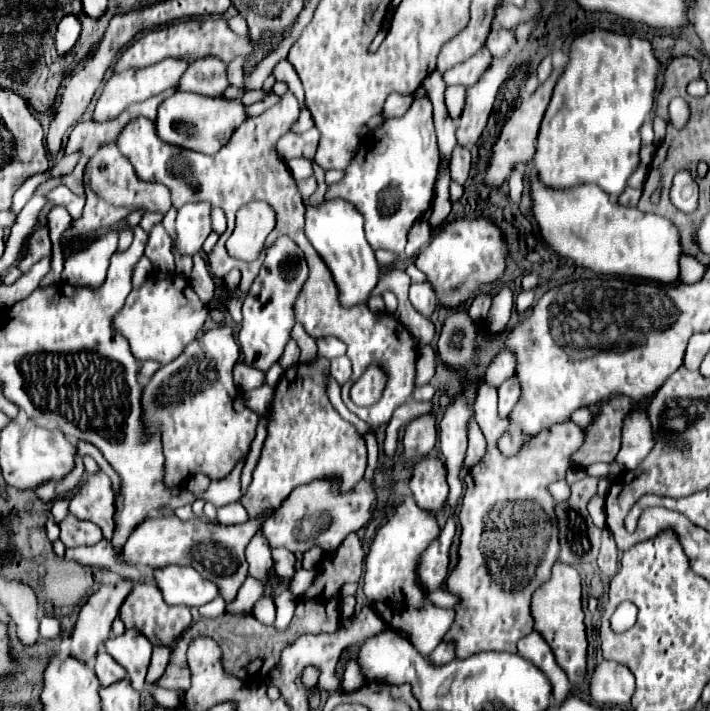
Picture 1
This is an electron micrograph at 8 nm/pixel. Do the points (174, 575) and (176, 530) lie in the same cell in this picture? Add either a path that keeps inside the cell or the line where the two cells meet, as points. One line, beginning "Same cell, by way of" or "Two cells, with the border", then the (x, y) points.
Two cells, with the border (165, 566), (170, 566), (174, 563), (192, 566), (203, 578), (219, 586), (220, 597)

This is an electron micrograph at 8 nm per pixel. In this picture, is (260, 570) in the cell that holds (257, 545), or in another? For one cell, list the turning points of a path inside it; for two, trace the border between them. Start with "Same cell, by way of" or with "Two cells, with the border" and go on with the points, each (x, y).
Same cell, by way of (259, 558)

